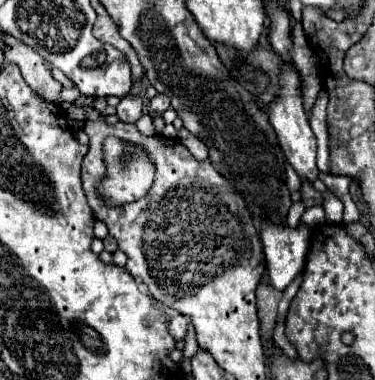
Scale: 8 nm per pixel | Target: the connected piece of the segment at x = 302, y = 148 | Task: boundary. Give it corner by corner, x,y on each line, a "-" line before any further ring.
284,69
280,81
282,81
282,91
280,91
280,97
270,107
270,123
278,135
280,147
284,151
288,163
294,167
294,171
300,177
304,177
312,183
320,175
320,171
316,167
316,137
310,129
308,115
304,113
304,107
302,107
302,97
298,93
298,77
296,77
294,69

